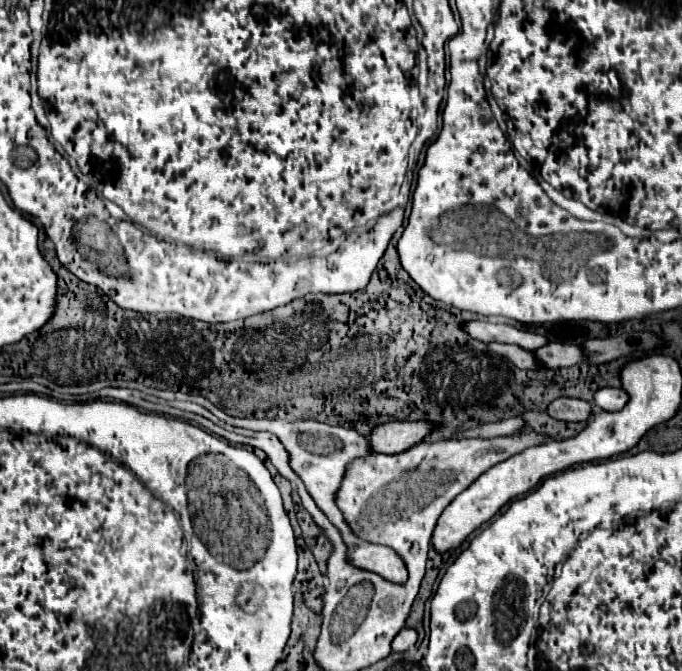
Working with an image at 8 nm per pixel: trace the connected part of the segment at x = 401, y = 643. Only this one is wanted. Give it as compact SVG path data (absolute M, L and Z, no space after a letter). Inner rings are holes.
M405 626L401 634L397 634L397 638L393 640L393 652L405 652L407 648L415 646L415 642L417 642L417 630Z

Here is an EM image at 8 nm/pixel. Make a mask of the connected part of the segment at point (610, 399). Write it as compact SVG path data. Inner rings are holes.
M601 388L593 396L595 404L607 412L619 412L629 402L629 394L623 388Z

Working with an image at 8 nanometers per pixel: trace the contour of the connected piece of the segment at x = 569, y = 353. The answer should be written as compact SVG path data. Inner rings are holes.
M549 342L541 350L535 350L535 356L541 360L545 368L571 368L587 362L585 350L581 346L559 344L559 342Z

